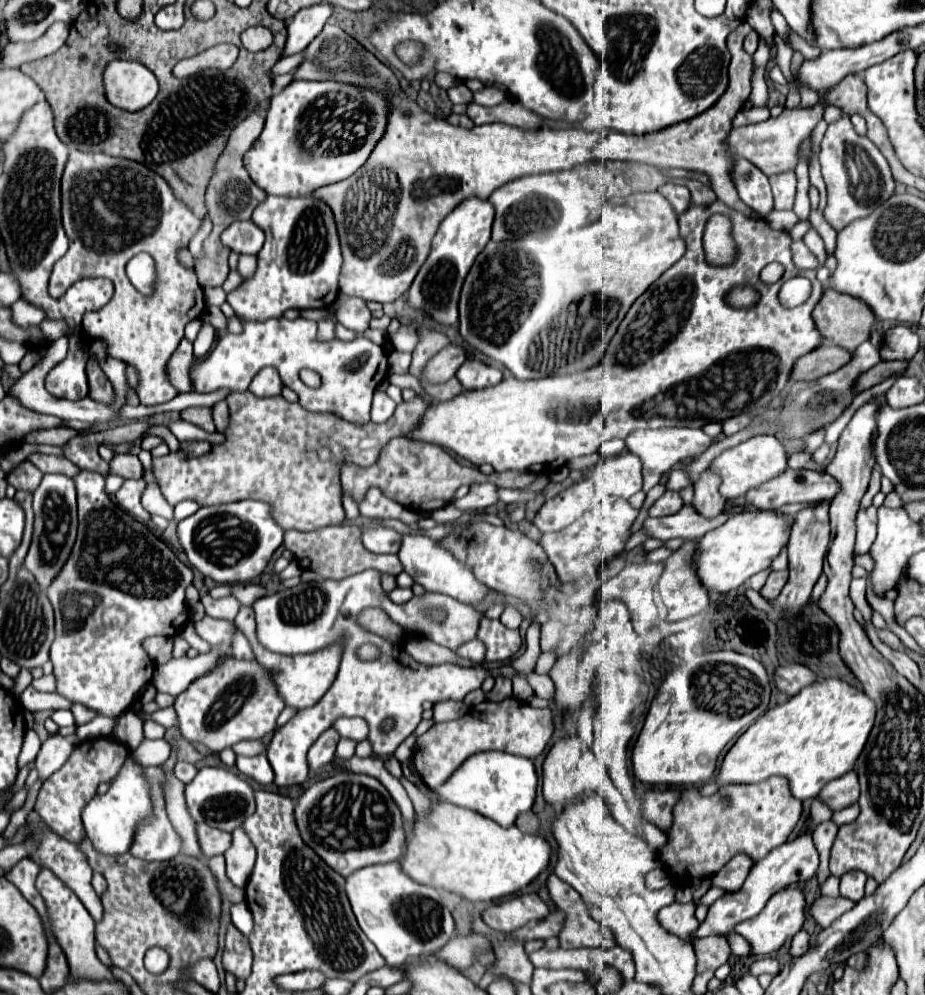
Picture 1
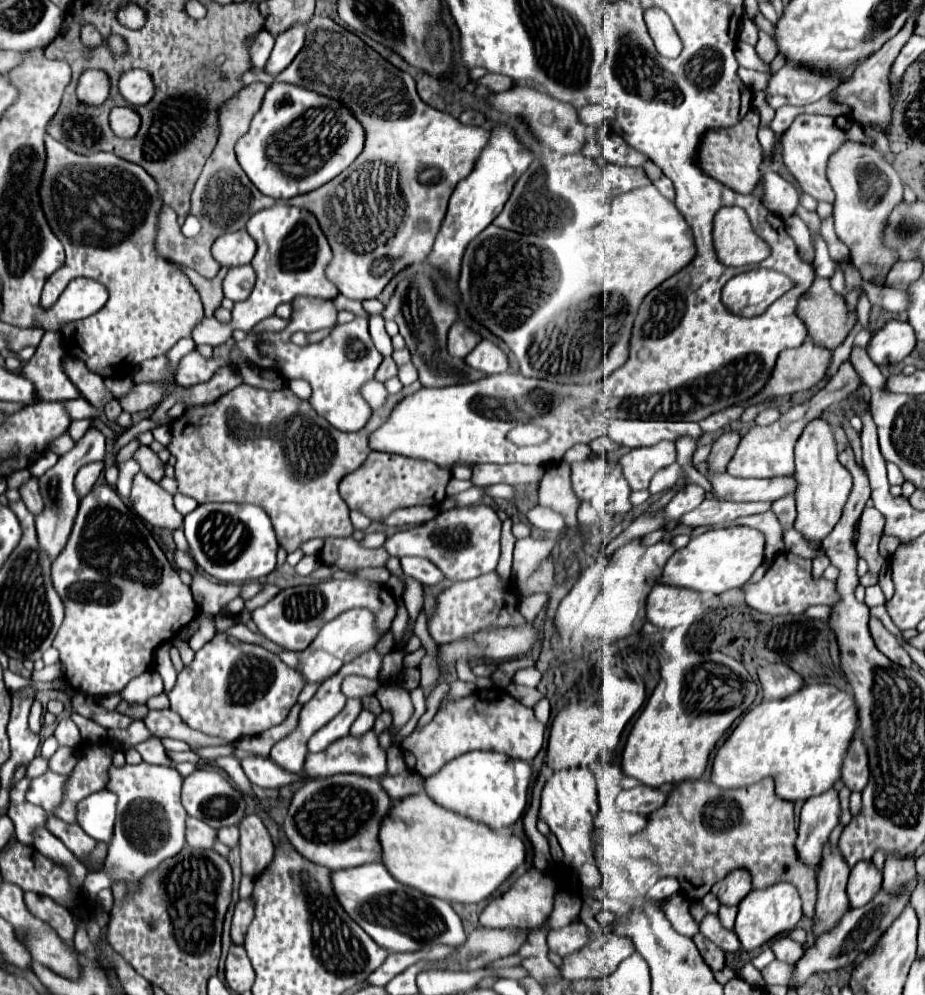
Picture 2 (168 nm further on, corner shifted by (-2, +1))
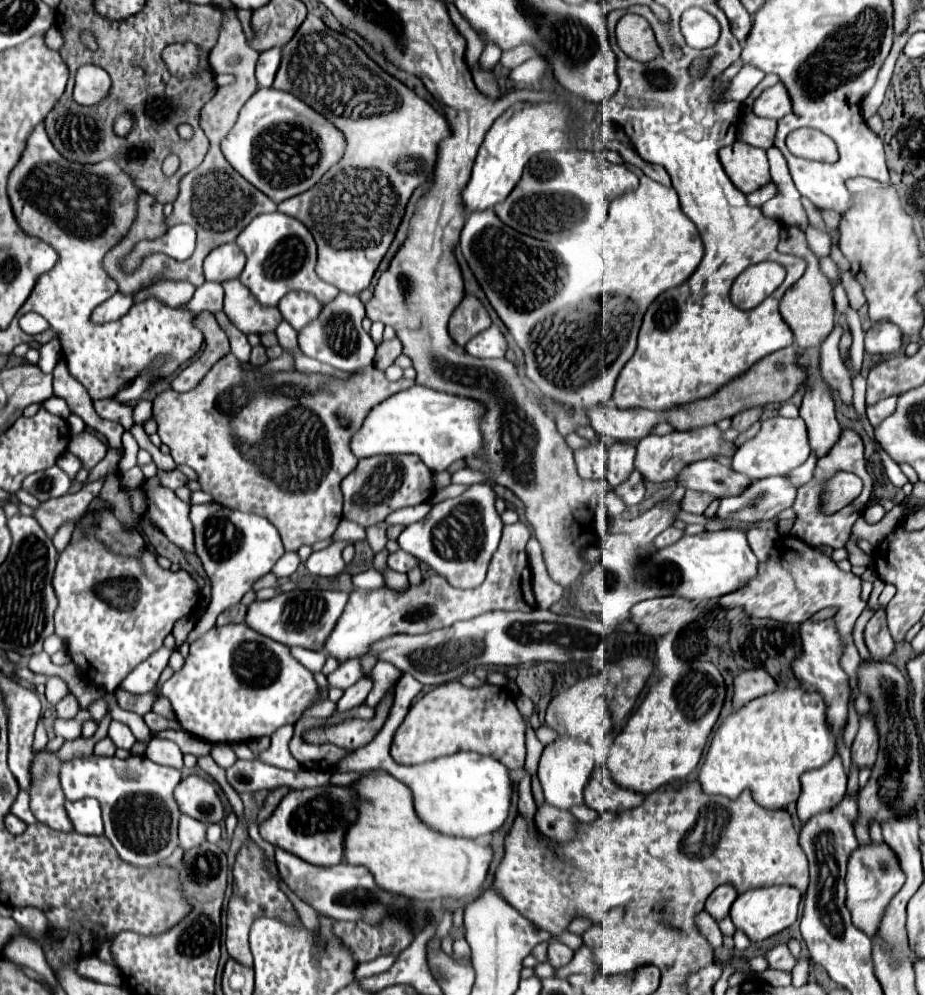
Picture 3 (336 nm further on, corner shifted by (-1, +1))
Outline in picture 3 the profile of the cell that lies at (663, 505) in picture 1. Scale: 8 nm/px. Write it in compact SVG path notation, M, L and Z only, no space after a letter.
M687 491L685 497L683 497L683 501L681 501L681 509L689 511L689 513L703 513L713 499L715 499L715 497L713 497L711 493Z

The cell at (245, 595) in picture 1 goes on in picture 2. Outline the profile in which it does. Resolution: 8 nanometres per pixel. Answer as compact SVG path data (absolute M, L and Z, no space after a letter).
M266 583L266 585L262 587L262 591L260 591L256 597L252 597L250 601L246 601L246 609L248 609L248 611L254 611L256 607L266 605L278 591L280 591L280 589L278 589L276 585L268 585L268 583Z

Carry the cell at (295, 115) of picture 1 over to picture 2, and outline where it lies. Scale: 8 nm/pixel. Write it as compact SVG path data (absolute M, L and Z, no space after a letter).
M272 83L250 131L236 145L236 157L264 195L288 201L318 189L348 169L362 153L364 143L366 131L362 123L338 99L324 97L302 85Z

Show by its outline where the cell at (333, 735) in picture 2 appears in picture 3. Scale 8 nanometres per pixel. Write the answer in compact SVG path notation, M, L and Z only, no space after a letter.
M363 677L361 681L357 681L357 683L351 685L349 689L345 689L343 697L337 701L337 709L339 709L339 711L347 711L347 709L353 709L353 707L365 703L371 687L373 687L371 679L369 679L369 677Z

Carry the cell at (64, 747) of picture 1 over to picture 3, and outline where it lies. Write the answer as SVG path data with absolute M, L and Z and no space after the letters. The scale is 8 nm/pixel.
M67 693L67 695L55 705L55 713L57 713L57 717L61 717L61 719L71 719L71 717L77 715L77 711L79 711L79 703L77 703L77 699L75 699L73 693Z

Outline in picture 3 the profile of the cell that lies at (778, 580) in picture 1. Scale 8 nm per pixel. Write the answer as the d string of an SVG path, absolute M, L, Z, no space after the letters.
M785 535L775 541L767 559L759 563L757 575L753 579L749 579L741 589L737 589L729 595L723 595L719 599L719 605L725 609L741 607L749 617L775 619L781 623L803 623L825 607L837 607L839 609L839 613L835 615L837 629L845 637L845 653L841 657L841 667L849 675L851 699L853 699L849 703L851 703L851 707L855 705L855 699L859 695L857 671L861 665L861 657L853 645L851 631L853 631L857 617L861 615L861 611L867 605L861 599L861 579L857 575L841 571L837 567L837 563L829 555L821 553L817 547L811 547L793 535Z

